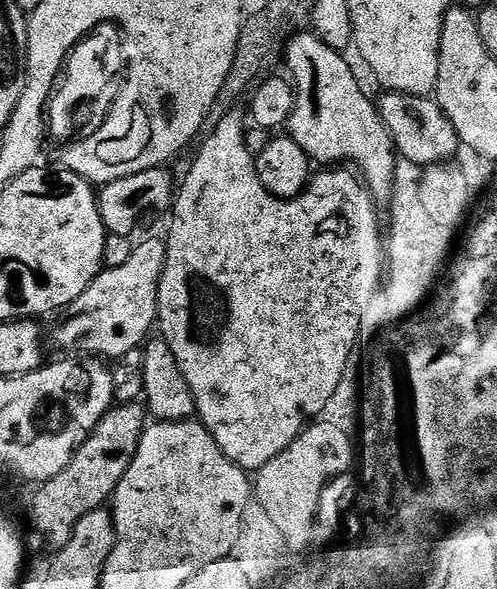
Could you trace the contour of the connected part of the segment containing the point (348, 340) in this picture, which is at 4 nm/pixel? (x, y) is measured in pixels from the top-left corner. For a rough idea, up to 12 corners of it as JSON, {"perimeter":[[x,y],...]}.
{"perimeter":[[236,111],[170,209],[158,329],[258,471],[386,269],[351,168],[270,195]]}

